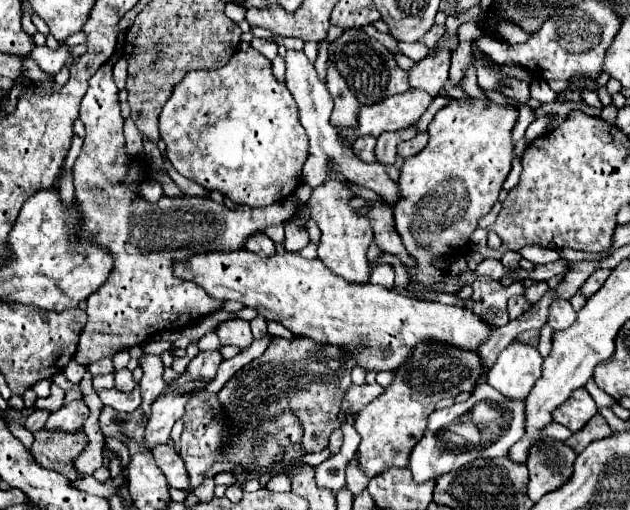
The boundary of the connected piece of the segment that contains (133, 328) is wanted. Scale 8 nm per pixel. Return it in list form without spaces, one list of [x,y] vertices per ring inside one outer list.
[[[104,63],[92,77],[88,91],[82,99],[80,107],[80,121],[86,125],[86,137],[82,151],[72,167],[74,175],[74,187],[76,187],[76,203],[82,209],[82,237],[90,243],[102,243],[106,249],[110,249],[116,267],[112,269],[108,281],[104,287],[100,287],[96,293],[92,293],[88,301],[88,323],[84,327],[84,333],[80,335],[80,345],[76,351],[76,361],[84,367],[88,367],[94,361],[100,361],[102,357],[114,357],[122,349],[130,349],[134,345],[142,345],[148,337],[160,333],[160,331],[180,331],[186,327],[186,323],[200,319],[208,313],[214,313],[224,307],[224,301],[212,299],[200,285],[194,281],[184,281],[174,275],[172,267],[178,261],[184,261],[186,257],[192,257],[196,253],[208,253],[208,251],[238,251],[246,247],[248,237],[256,233],[264,233],[272,225],[284,225],[296,215],[296,201],[284,199],[278,203],[272,203],[264,209],[252,209],[246,205],[228,209],[224,203],[214,203],[208,197],[166,197],[162,195],[156,203],[146,201],[140,195],[140,183],[146,181],[146,169],[142,163],[134,161],[124,145],[124,117],[120,113],[118,105],[118,87],[112,79],[112,65]]]

